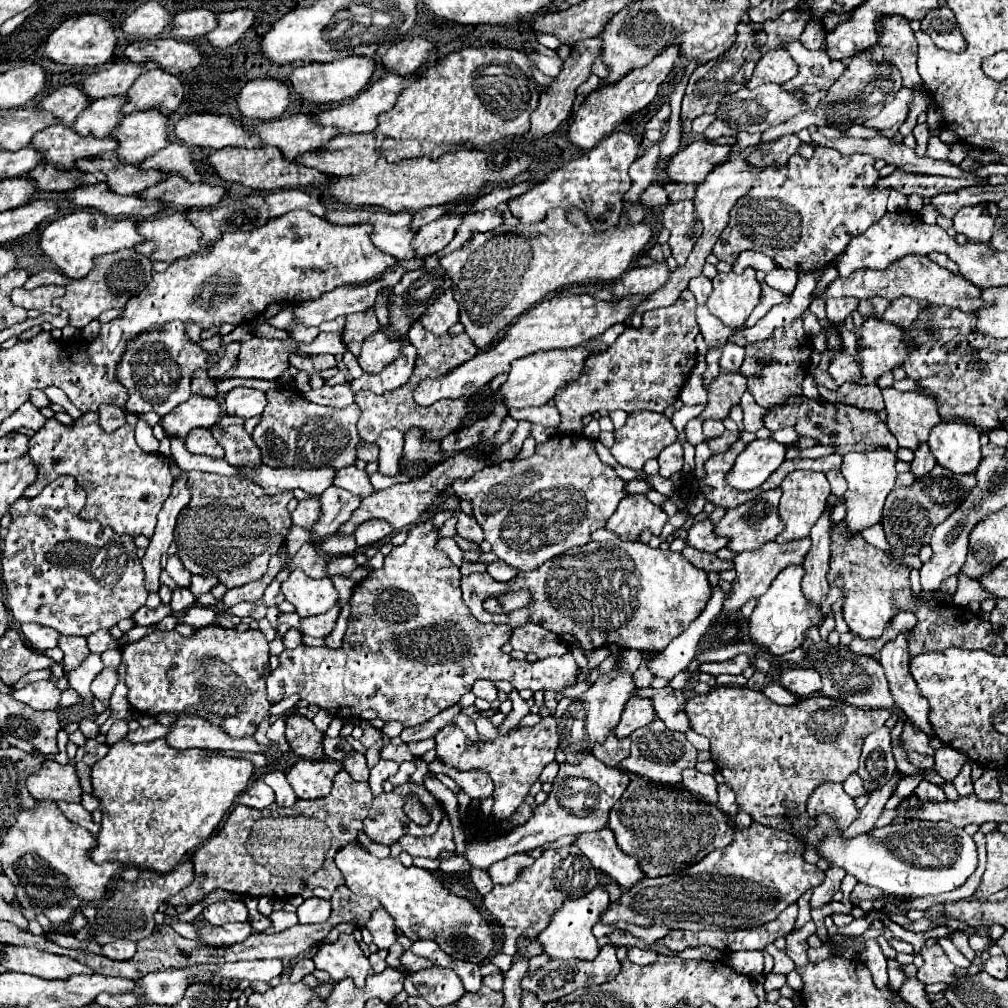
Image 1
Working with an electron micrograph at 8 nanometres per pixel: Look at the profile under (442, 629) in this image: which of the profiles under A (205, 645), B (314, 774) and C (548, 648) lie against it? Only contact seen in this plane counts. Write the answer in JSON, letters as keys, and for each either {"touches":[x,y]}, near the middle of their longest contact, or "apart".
{"A":{"touches":[265,689]},"B":"apart","C":{"touches":[554,655]}}

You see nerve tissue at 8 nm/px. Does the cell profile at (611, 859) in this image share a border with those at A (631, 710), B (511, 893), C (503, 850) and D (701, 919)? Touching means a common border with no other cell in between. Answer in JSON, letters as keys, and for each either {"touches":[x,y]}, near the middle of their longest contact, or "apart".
{"A":"apart","B":{"touches":[587,857]},"C":{"touches":[591,831]},"D":{"touches":[634,883]}}

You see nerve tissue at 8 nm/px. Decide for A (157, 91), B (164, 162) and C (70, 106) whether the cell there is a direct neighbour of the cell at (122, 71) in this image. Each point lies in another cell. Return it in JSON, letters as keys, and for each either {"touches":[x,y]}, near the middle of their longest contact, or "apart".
{"A":{"touches":[136,80]},"B":"apart","C":{"touches":[85,92]}}

